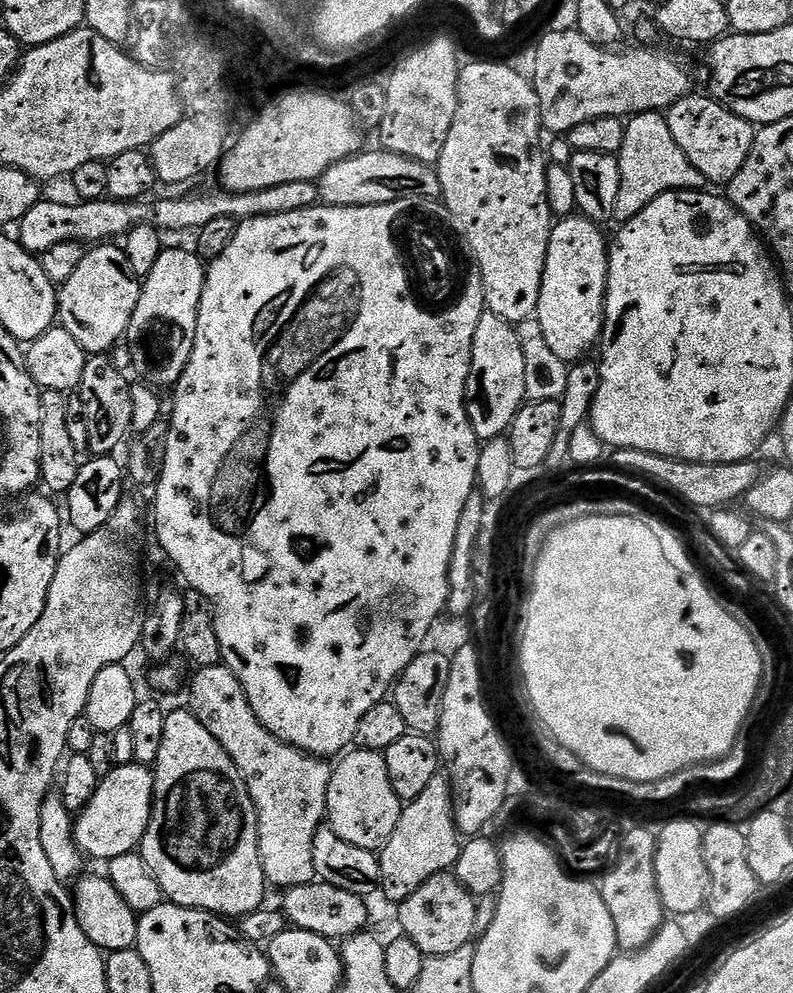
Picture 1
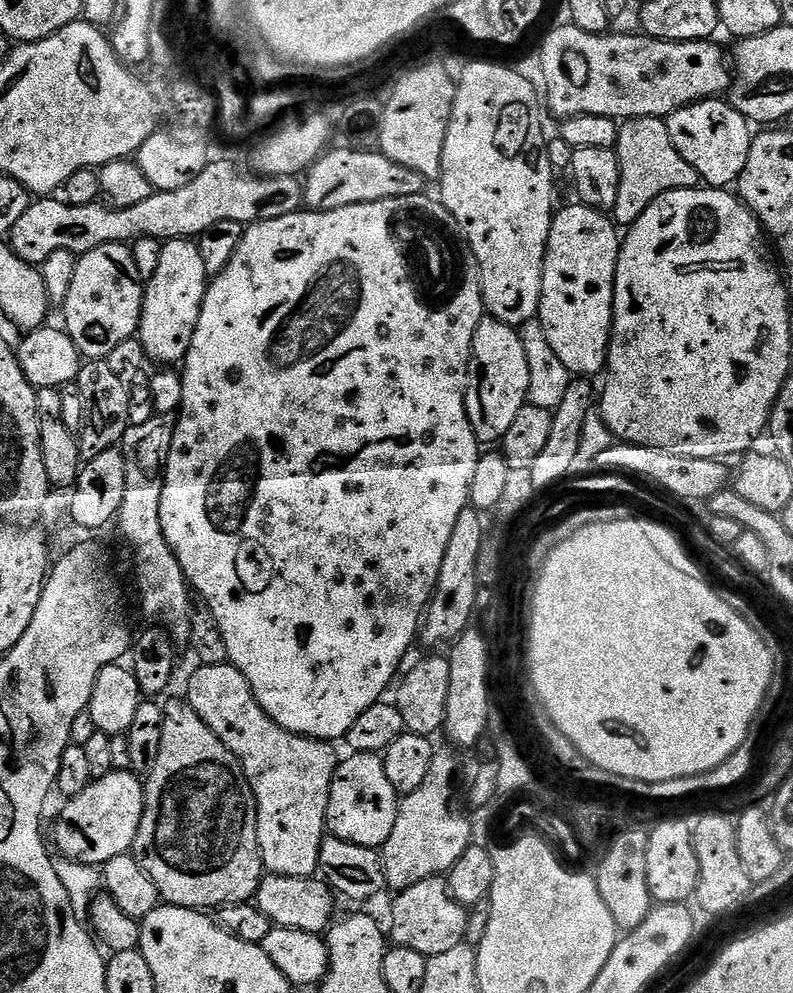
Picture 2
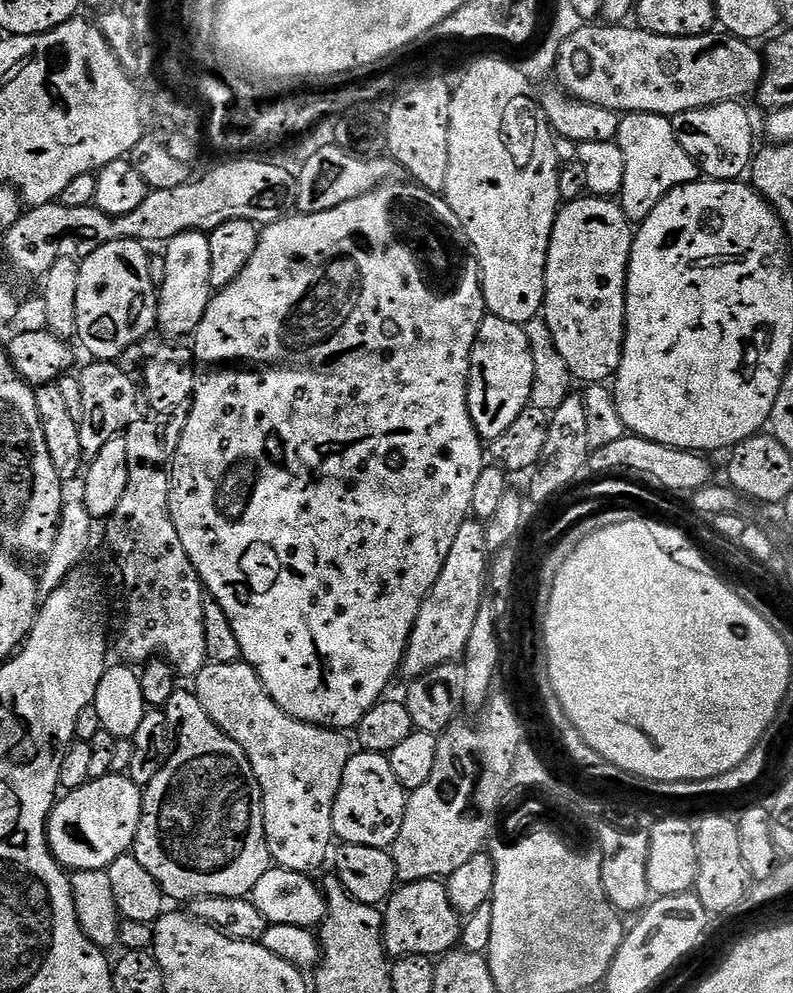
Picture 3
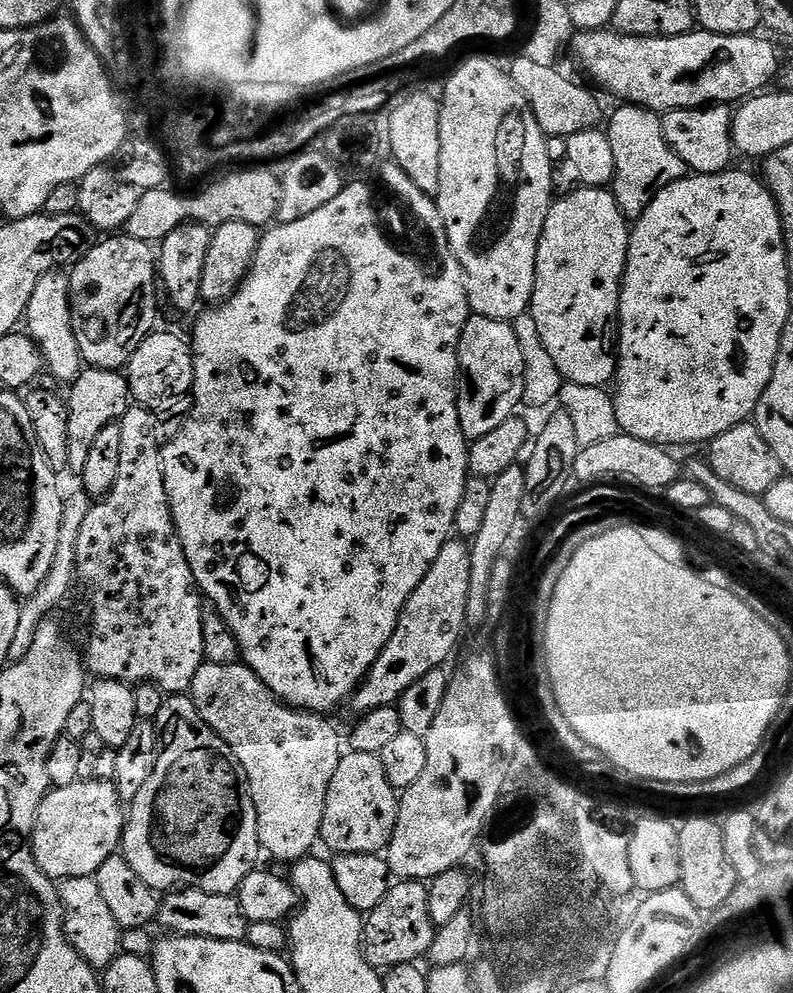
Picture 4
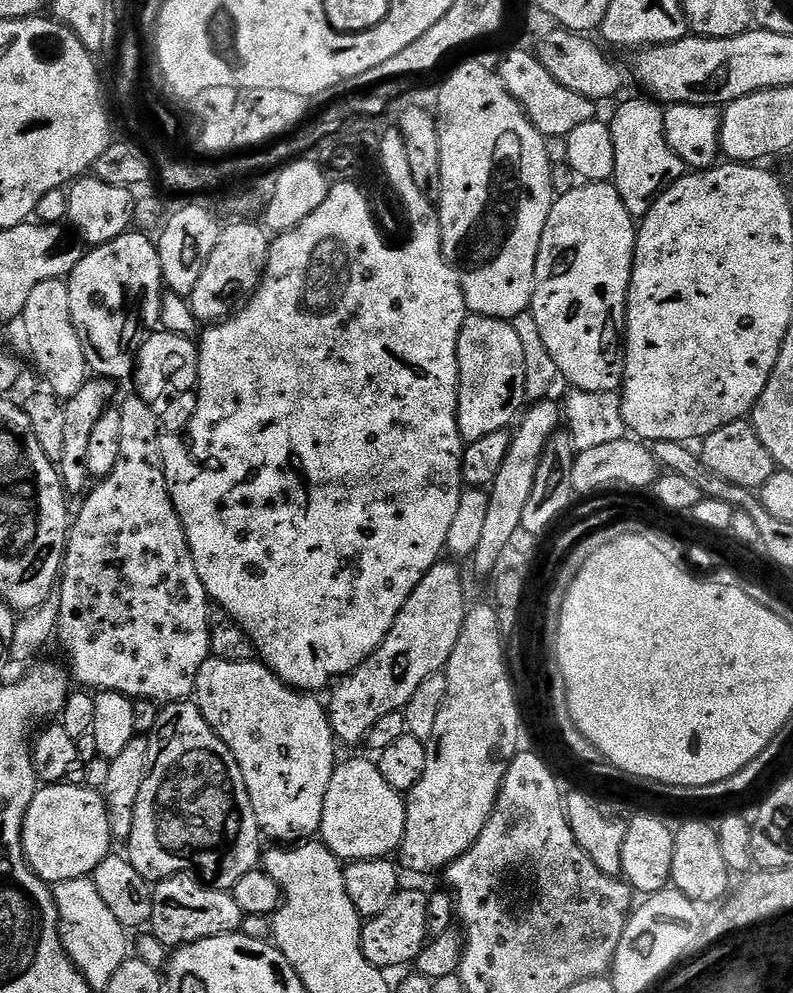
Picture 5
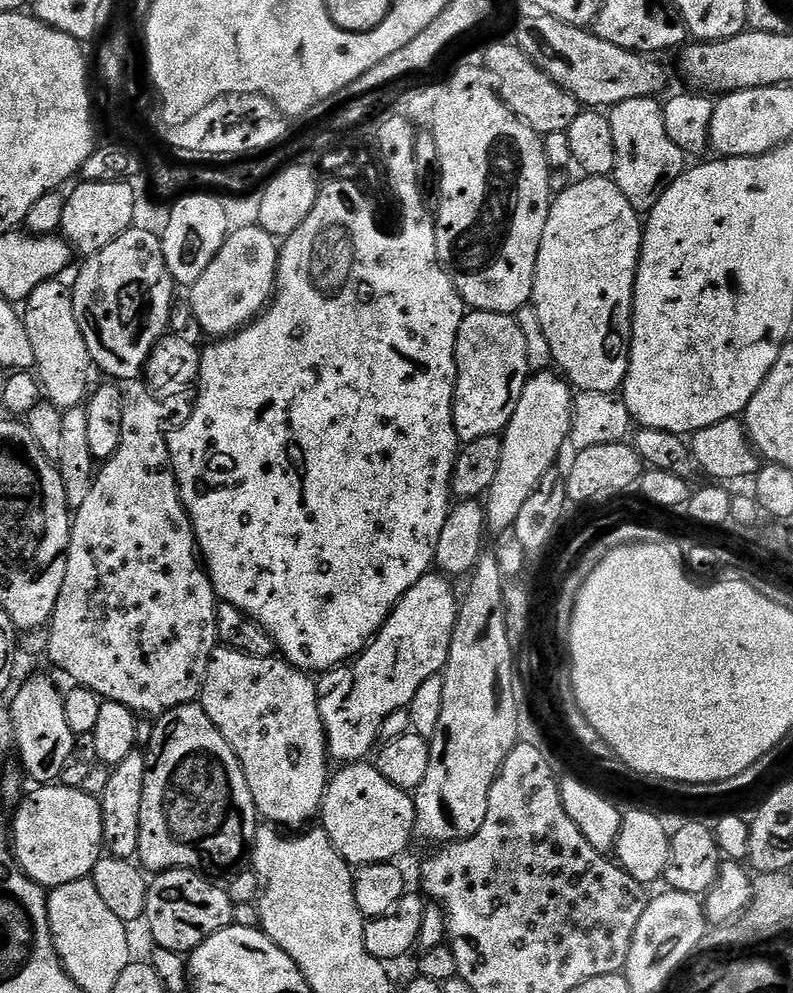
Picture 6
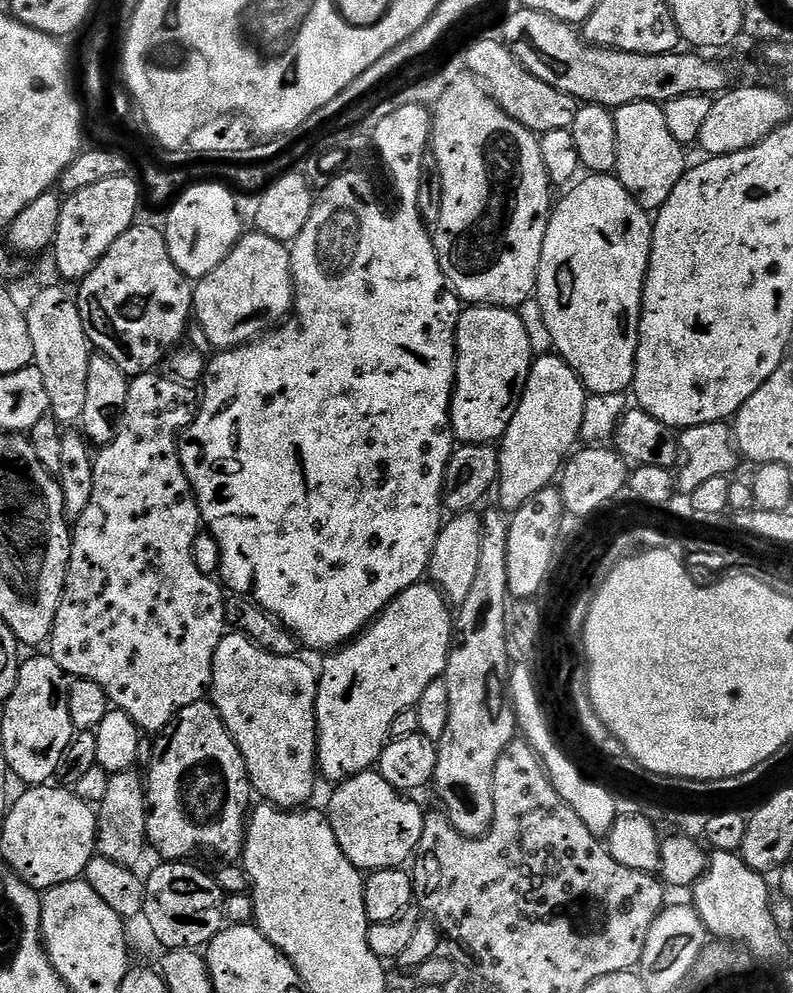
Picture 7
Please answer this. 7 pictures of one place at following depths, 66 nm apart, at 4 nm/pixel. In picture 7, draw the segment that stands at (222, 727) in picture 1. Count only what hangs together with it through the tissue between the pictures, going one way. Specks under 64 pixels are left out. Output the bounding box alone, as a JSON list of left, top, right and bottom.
[210,630,318,810]

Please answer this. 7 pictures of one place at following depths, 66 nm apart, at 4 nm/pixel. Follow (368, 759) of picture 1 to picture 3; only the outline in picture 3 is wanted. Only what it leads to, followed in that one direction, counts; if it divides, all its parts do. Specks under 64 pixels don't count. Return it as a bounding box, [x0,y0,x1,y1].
[332,750,406,849]

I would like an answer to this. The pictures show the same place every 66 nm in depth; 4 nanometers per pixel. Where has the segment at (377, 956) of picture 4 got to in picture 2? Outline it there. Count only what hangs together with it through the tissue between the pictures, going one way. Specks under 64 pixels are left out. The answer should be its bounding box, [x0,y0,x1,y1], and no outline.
[390,876,470,957]

